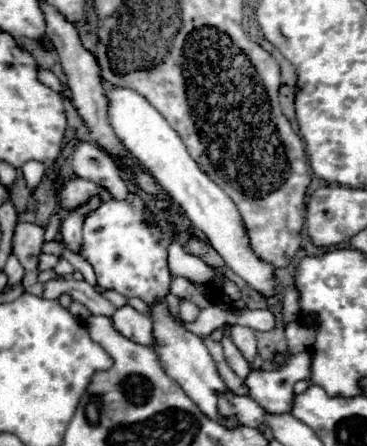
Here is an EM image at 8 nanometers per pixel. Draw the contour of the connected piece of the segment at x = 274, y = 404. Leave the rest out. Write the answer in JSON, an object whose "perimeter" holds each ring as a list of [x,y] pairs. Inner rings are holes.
{"perimeter":[[[308,351],[292,353],[290,363],[278,371],[252,371],[246,379],[250,397],[272,415],[292,413],[294,383],[310,383],[310,359]]]}

